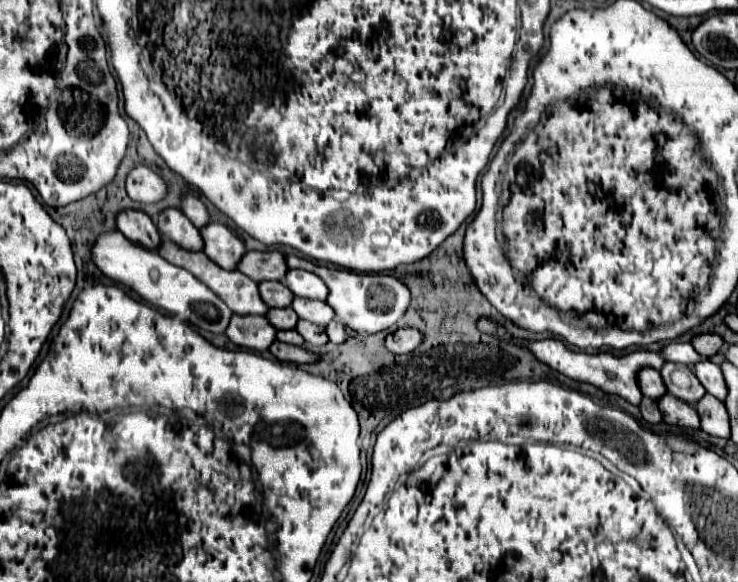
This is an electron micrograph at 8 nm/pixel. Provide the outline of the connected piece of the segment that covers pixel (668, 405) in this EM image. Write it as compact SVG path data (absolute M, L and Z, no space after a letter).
M663 394L657 400L657 406L659 406L659 412L663 416L663 422L675 424L675 426L699 428L699 416L697 416L695 408L689 406L687 402L683 402L671 394Z

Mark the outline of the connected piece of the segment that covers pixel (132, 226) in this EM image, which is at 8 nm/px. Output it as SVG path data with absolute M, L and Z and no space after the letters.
M123 210L117 214L117 230L121 230L129 240L155 250L161 244L161 234L151 218L141 210Z

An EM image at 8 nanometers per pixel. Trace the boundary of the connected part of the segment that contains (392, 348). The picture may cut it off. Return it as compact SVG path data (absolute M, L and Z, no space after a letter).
M399 328L393 334L387 334L385 348L393 354L409 354L421 344L423 336L415 328Z

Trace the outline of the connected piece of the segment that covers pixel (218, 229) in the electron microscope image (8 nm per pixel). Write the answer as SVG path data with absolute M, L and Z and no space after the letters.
M209 222L199 232L203 236L203 252L221 268L233 270L241 254L245 254L243 242L219 222Z

